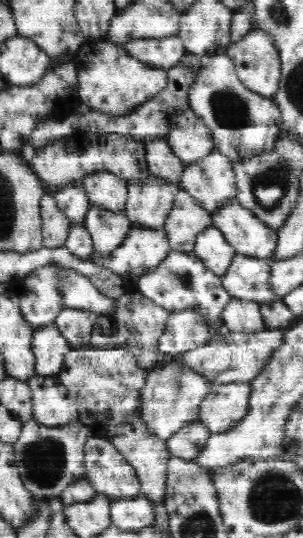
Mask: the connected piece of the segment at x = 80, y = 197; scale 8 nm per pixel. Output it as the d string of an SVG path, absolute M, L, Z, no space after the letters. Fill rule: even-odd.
M75 182L71 186L61 188L54 197L58 207L72 223L84 224L85 216L89 212L91 204L81 182Z

